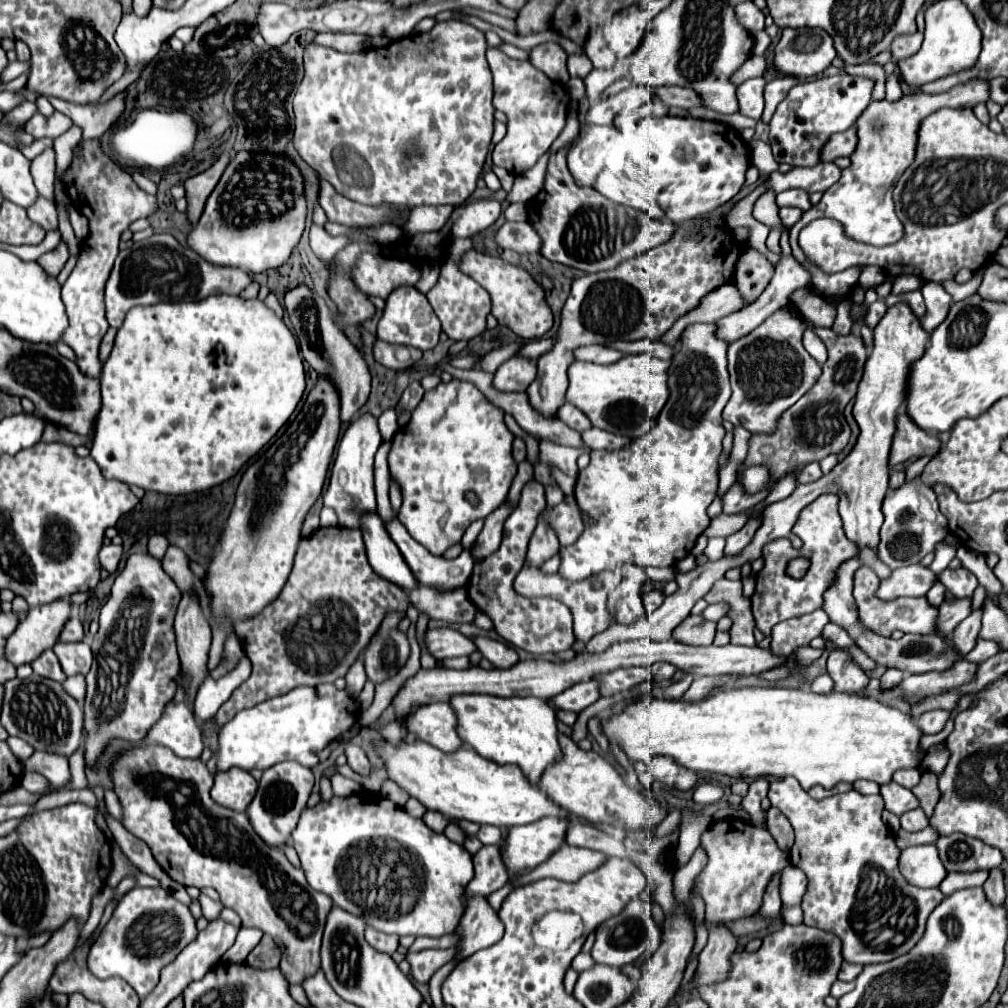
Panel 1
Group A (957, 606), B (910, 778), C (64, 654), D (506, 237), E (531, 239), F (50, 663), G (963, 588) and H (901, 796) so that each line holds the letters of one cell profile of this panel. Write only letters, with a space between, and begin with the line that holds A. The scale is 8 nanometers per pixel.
A
B
C
D E
F
G
H

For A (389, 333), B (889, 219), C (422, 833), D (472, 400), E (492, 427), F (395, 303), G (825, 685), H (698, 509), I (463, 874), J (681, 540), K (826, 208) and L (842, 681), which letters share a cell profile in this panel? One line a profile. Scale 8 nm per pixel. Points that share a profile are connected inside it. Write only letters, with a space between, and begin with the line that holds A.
A F
B K
C I
D E
G
H J
L

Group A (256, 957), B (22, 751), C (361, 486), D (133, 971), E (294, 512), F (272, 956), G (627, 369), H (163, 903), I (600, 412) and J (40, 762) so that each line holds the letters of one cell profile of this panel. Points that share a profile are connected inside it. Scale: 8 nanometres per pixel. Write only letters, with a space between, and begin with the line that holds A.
A F
B
C
D H
E
G I
J

